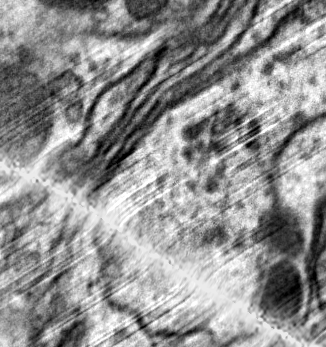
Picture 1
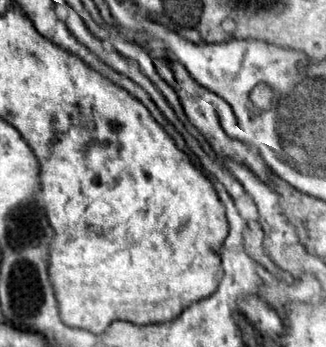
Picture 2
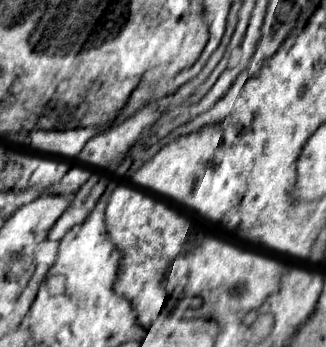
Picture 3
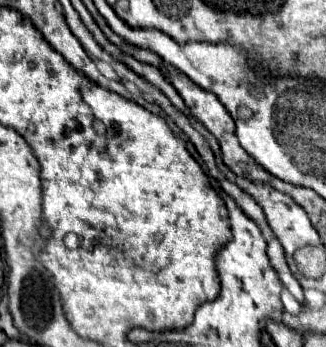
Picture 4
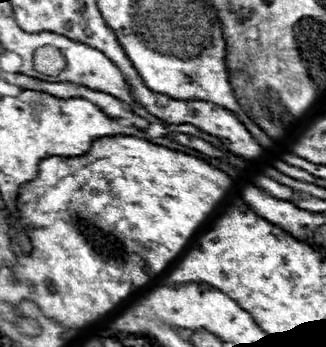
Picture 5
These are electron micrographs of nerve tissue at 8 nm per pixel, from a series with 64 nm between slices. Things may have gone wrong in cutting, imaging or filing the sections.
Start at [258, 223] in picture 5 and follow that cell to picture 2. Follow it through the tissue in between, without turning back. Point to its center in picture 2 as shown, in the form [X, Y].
[138, 232]

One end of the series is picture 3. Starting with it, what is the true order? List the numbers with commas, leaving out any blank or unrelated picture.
3, 5, 4, 1, 2

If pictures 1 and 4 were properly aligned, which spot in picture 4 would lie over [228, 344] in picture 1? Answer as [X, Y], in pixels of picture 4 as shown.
[104, 342]

